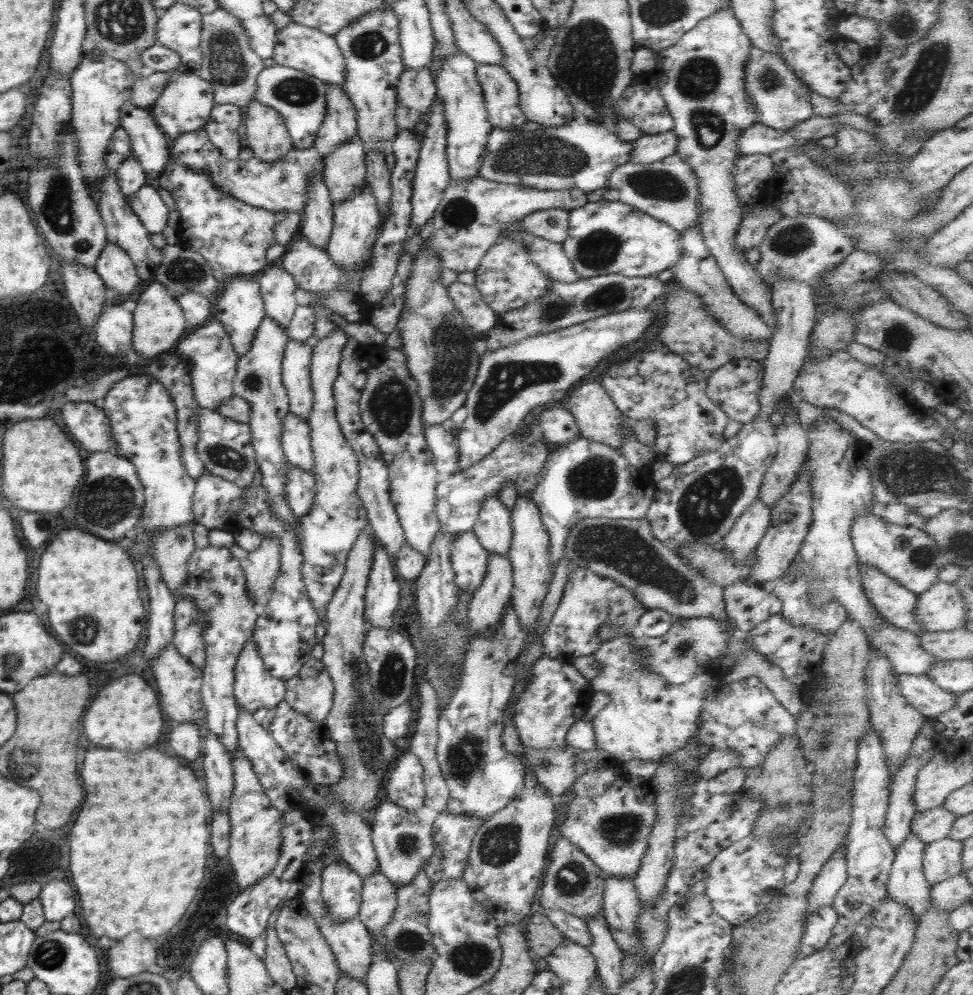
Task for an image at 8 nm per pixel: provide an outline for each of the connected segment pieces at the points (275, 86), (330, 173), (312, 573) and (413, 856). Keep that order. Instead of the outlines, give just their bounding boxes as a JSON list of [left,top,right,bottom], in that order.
[[255,64,327,149],[323,134,365,203],[298,329,372,610],[370,799,435,887]]

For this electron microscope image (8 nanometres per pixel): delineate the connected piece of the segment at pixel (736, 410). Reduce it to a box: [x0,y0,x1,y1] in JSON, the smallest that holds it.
[706,358,763,423]

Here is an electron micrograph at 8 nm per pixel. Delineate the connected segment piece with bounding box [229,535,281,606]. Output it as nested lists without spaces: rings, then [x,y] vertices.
[[[270,535],[262,538],[255,551],[248,552],[236,543],[229,548],[240,561],[246,577],[246,586],[254,604],[263,605],[272,596],[273,584],[280,572],[280,541]]]

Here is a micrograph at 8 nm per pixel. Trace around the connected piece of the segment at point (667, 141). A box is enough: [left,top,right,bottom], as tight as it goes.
[628,132,677,165]

